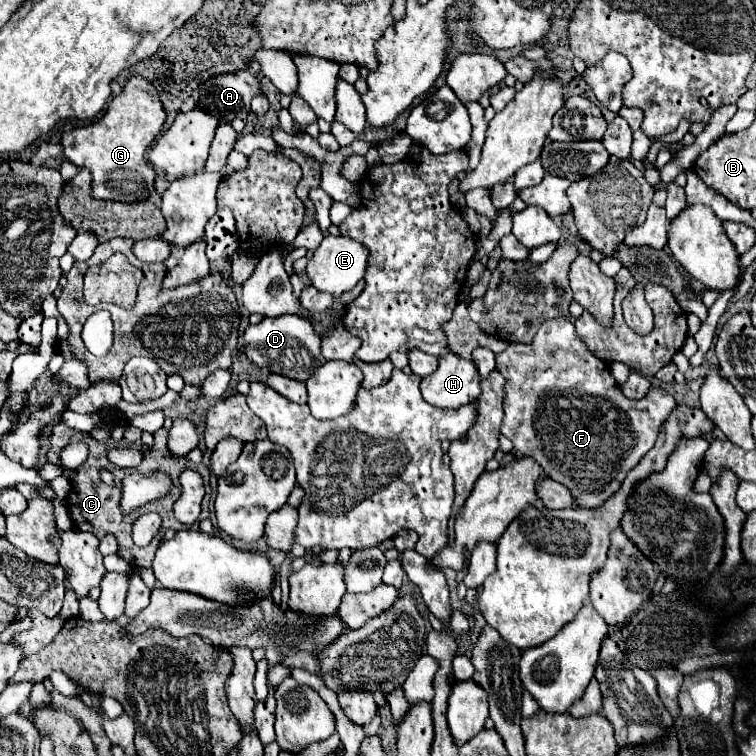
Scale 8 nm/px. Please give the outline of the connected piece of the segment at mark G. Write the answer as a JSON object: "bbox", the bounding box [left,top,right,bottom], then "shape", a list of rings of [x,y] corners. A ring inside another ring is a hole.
{"bbox":[61,75,165,203],"shape":[[[133,75],[125,83],[123,93],[111,101],[107,113],[99,121],[65,133],[61,143],[65,147],[65,157],[73,165],[91,171],[93,199],[137,203],[149,199],[149,195],[155,191],[157,173],[147,161],[145,153],[153,145],[163,123],[165,111],[157,89],[141,75]]]}

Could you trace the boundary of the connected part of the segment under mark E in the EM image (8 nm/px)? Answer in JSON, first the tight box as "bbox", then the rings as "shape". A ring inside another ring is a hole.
{"bbox":[305,235,369,297],"shape":[[[327,235],[327,237],[323,237],[321,245],[313,253],[313,257],[309,259],[305,271],[307,271],[307,277],[315,289],[329,293],[333,297],[341,297],[341,293],[353,289],[357,285],[357,281],[363,279],[365,269],[367,269],[367,261],[369,261],[369,251],[363,243],[359,243],[355,239],[341,237],[341,235],[339,237]]]}

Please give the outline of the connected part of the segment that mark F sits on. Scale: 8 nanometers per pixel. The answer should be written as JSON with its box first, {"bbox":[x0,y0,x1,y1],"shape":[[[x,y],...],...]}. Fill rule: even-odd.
{"bbox":[495,317,677,507],"shape":[[[565,317],[545,321],[533,343],[511,343],[495,359],[497,371],[505,377],[505,417],[501,433],[513,441],[515,455],[533,457],[553,481],[569,487],[579,507],[599,507],[599,503],[605,503],[621,487],[625,475],[655,445],[663,423],[673,413],[673,407],[677,407],[673,395],[661,389],[649,389],[639,401],[627,399],[611,377],[609,365],[581,343],[573,323]]]}

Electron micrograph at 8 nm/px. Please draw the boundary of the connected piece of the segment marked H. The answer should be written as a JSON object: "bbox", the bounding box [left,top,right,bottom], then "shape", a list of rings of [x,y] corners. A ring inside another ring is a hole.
{"bbox":[421,351,479,409],"shape":[[[447,351],[439,357],[439,367],[421,381],[421,393],[427,403],[443,409],[457,409],[467,403],[475,403],[479,387],[479,371],[473,361],[461,359]]]}

